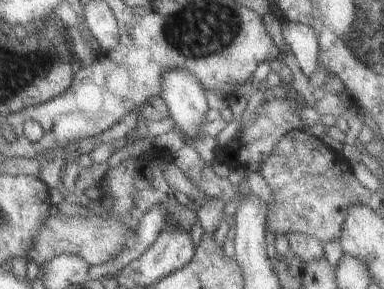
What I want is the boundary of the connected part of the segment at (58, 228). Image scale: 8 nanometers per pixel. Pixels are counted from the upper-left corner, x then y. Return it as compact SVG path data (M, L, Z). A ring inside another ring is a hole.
M53 208L44 219L44 223L38 227L38 233L34 235L30 249L26 251L26 260L31 260L38 266L56 255L68 254L80 257L84 263L92 266L101 265L114 260L120 251L131 246L134 237L135 233L132 233L119 220L93 214L76 217L75 214L63 214L60 210Z

